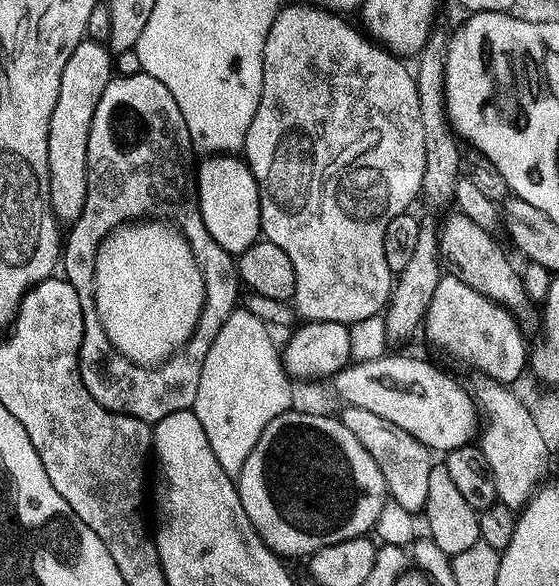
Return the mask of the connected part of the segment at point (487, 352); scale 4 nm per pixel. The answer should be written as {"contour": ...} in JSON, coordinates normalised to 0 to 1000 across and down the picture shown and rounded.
{"contour":[[[794,466],[784,480],[784,493],[776,493],[776,507],[769,514],[769,527],[755,553],[758,568],[766,568],[766,578],[780,592],[789,592],[809,613],[818,613],[823,619],[832,619],[837,626],[846,626],[852,633],[860,633],[860,642],[884,647],[891,654],[903,657],[921,655],[921,647],[928,643],[948,619],[948,592],[937,587],[937,572],[930,567],[925,539],[887,517],[877,507],[862,507],[834,480],[819,480],[819,473]]]}

